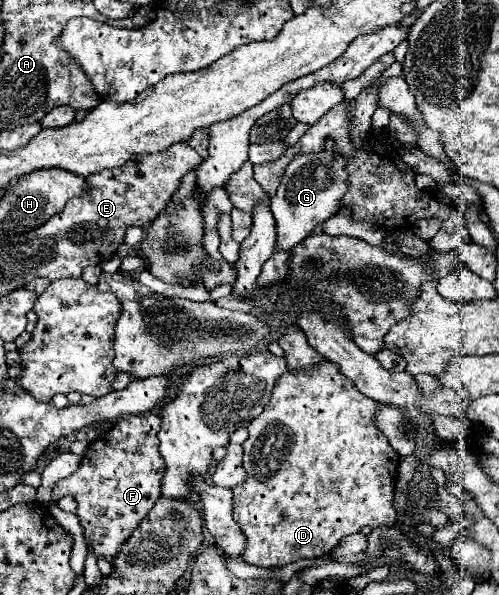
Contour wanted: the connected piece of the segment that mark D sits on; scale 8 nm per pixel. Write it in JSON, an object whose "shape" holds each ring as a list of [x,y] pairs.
{"shape":[[[324,361],[322,365],[314,365],[310,369],[298,371],[298,373],[284,373],[276,387],[272,389],[270,395],[270,403],[266,405],[264,413],[260,413],[250,425],[250,437],[246,439],[244,447],[244,469],[248,471],[248,479],[234,487],[234,521],[240,525],[242,533],[246,535],[246,549],[244,549],[244,561],[256,567],[268,567],[268,569],[278,569],[284,567],[288,563],[300,561],[300,559],[316,559],[316,557],[324,557],[328,555],[332,549],[338,547],[338,543],[354,533],[360,533],[362,527],[370,525],[370,527],[380,527],[380,525],[396,525],[396,509],[392,505],[394,499],[394,481],[398,475],[398,465],[400,465],[400,455],[396,455],[396,451],[392,451],[390,443],[384,439],[384,435],[374,427],[372,419],[374,419],[374,411],[376,411],[376,401],[368,399],[366,395],[362,395],[354,383],[350,379],[344,379],[344,375],[340,375],[340,371],[336,371],[336,367],[332,367],[332,363]]]}

